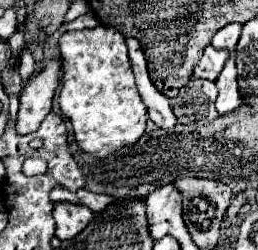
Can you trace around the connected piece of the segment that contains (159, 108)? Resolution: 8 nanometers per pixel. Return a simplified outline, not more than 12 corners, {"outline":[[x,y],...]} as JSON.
{"outline":[[127,38],[149,118],[155,126],[173,130],[177,118],[169,98],[153,88],[139,40]]}

